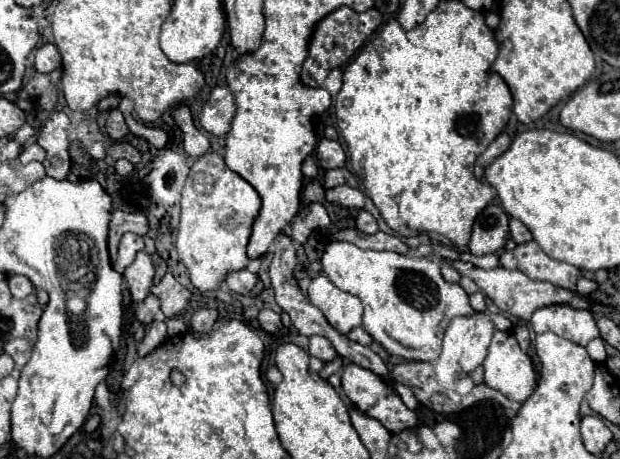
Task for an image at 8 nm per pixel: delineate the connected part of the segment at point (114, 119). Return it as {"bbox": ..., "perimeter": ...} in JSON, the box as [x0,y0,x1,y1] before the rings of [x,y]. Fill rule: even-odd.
{"bbox":[105,109,129,141],"perimeter":[[[113,109],[113,111],[107,115],[105,129],[107,129],[109,137],[115,139],[115,141],[123,139],[123,137],[129,133],[128,127],[125,125],[125,119],[123,119],[123,113],[121,113],[119,109]]]}

